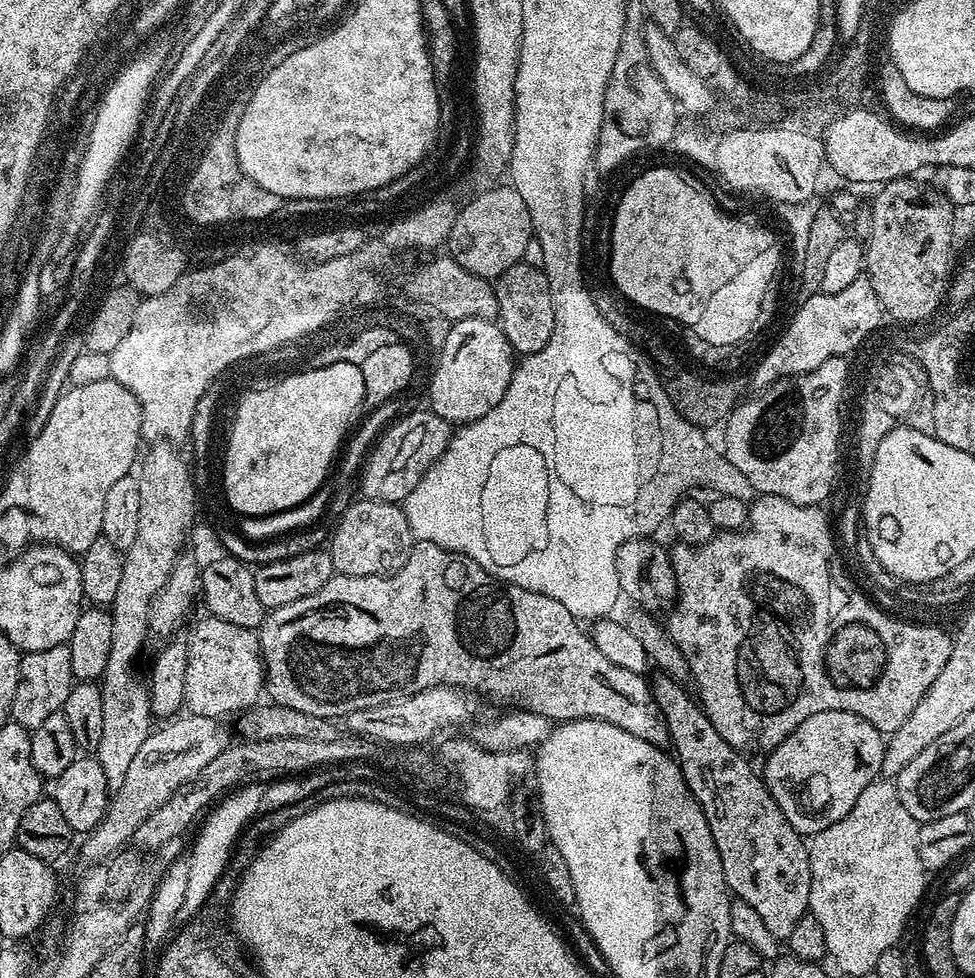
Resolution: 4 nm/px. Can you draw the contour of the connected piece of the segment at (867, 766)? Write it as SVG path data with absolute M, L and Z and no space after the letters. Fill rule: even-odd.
M830 710L814 714L799 724L790 735L771 752L762 767L762 779L768 787L768 793L774 798L778 810L794 826L794 830L805 838L818 835L826 826L834 826L858 802L858 794L866 790L881 775L880 767L884 757L885 737L870 722L858 718L849 712Z

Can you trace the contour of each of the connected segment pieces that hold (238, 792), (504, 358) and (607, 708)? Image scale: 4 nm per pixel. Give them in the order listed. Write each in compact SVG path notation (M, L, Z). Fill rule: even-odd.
M292 774L287 778L272 778L269 784L256 784L248 782L243 786L227 793L203 817L204 825L196 836L196 845L192 853L187 853L187 860L190 864L190 874L187 877L187 889L184 902L184 910L187 913L195 914L211 894L214 884L228 866L229 856L239 838L240 833L256 816L264 812L278 810L279 807L290 806L292 803L302 802L310 798L314 789L313 777L308 774Z
M466 318L455 321L435 360L436 369L428 384L428 400L432 403L429 405L431 411L447 420L449 425L463 426L481 420L502 402L506 386L510 386L514 353L496 320Z
M416 540L415 543L413 543L410 554L406 558L406 562L392 576L342 576L334 574L330 579L328 579L326 586L322 586L322 590L318 590L315 594L313 594L313 596L298 598L298 602L290 602L286 606L278 606L277 608L271 609L271 611L265 615L264 620L260 623L260 627L258 629L258 635L260 637L260 655L264 658L266 696L269 696L267 699L271 701L271 703L289 707L290 710L301 711L302 714L343 718L347 716L349 712L353 712L359 708L365 708L366 706L378 706L379 704L390 702L391 700L400 700L403 696L413 696L414 694L418 694L427 688L458 688L461 690L467 690L472 694L481 692L482 695L489 696L490 699L497 700L500 704L510 704L506 706L515 706L517 709L524 709L526 711L533 712L534 714L544 715L551 722L563 722L566 720L605 720L606 722L610 722L610 726L618 726L618 730L626 730L626 734L634 734L638 738L642 738L642 742L650 742L656 748L667 749L669 747L670 741L668 738L668 727L664 725L664 715L662 714L662 710L658 710L658 702L654 702L649 681L645 679L643 675L631 673L630 670L623 669L622 666L616 666L614 662L610 662L610 659L606 658L605 655L598 650L598 647L592 640L591 635L589 635L585 629L584 632L580 629L583 627L581 627L578 623L576 617L570 614L570 610L566 610L566 606L562 606L562 602L554 602L554 598L546 598L546 594L538 594L534 590L522 590L513 584L504 584L504 589L508 591L508 650L506 650L506 652L508 652L508 656L506 656L506 658L502 658L500 662L486 662L486 654L488 654L488 648L490 648L490 630L488 630L488 628L492 628L492 626L484 626L484 618L482 618L482 610L480 610L480 600L478 600L478 598L476 598L476 600L472 600L472 586L474 586L474 584L472 584L472 580L474 580L474 576L478 578L478 569L480 569L478 562L474 562L470 559L470 557L461 554L461 552L447 552L446 549L442 546L438 546L434 542ZM416 666L428 666L428 668L426 668L426 670L428 670L428 672L426 672L426 678L424 678L424 676L420 678L420 676L416 676L416 674L414 674L414 668L416 668Z

